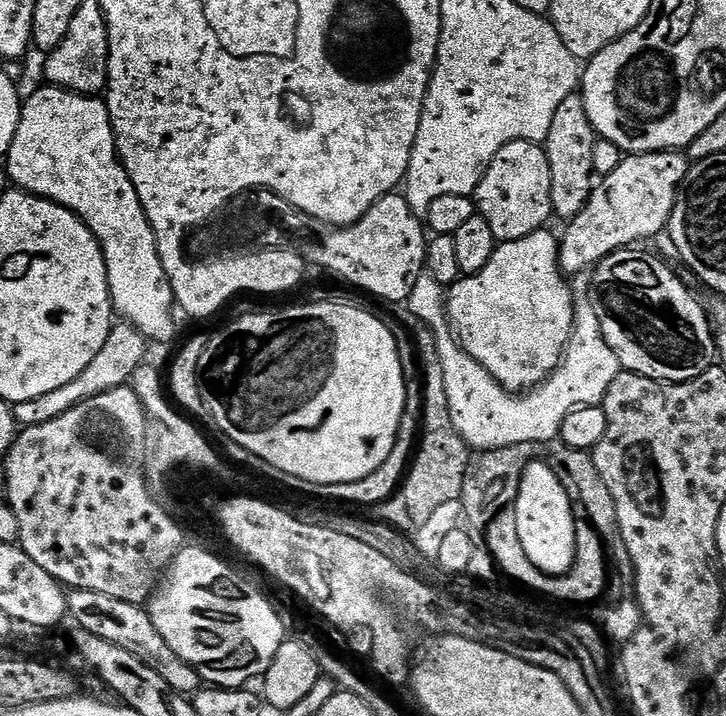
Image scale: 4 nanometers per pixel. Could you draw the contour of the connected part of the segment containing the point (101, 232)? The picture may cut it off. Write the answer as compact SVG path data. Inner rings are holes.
M43 86L32 97L23 101L20 110L20 121L18 122L18 130L14 134L14 142L10 146L6 157L6 171L9 181L19 191L29 192L32 196L40 196L44 200L52 200L55 204L61 204L66 210L70 210L88 227L94 234L96 241L100 243L100 249L104 255L106 262L106 274L108 275L108 289L112 295L112 306L115 315L121 321L127 322L135 327L145 337L148 342L157 340L160 344L168 344L176 336L176 320L172 317L172 308L174 309L174 297L172 287L164 274L162 266L162 258L158 254L158 246L154 238L154 230L150 226L150 222L146 218L146 214L142 210L142 202L138 198L138 194L134 190L134 182L130 182L130 178L126 174L124 165L120 162L120 157L116 155L116 139L112 133L112 123L110 122L110 114L108 113L107 103L103 99L97 98L92 94L81 94L79 92L69 92L67 88L57 88L55 86Z

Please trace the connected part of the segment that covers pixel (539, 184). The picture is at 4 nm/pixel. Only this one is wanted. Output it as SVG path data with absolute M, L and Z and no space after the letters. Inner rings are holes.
M525 140L510 142L498 150L494 162L486 170L474 193L476 211L494 230L498 242L526 238L541 231L548 219L553 219L550 198L550 162L543 147Z

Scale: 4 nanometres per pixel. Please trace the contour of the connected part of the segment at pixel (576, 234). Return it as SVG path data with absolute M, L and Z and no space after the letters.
M680 150L625 155L618 167L593 187L592 196L585 202L584 209L567 221L565 228L568 229L558 240L561 272L569 277L579 272L587 273L611 252L639 245L639 240L652 240L659 232L661 235L668 227L676 195L689 167L687 155Z

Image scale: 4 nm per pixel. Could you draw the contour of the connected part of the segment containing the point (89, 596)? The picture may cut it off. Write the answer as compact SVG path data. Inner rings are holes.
M74 588L68 592L68 616L76 619L83 631L106 642L114 642L114 646L130 650L130 654L142 658L142 662L158 670L158 674L162 674L162 678L166 678L168 685L176 692L192 694L201 687L202 681L196 669L182 658L178 658L178 654L174 654L170 646L166 646L166 638L158 634L154 622L141 605L110 598L110 594L98 594L98 590Z

